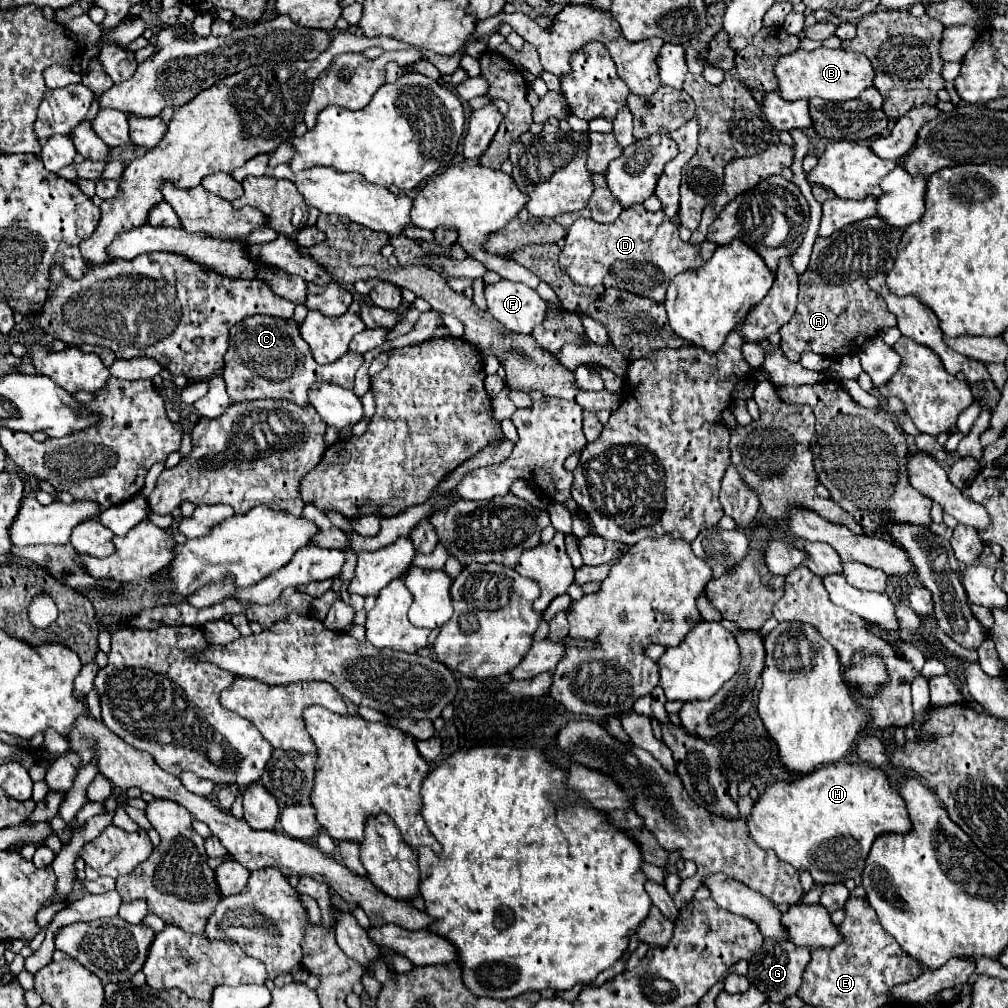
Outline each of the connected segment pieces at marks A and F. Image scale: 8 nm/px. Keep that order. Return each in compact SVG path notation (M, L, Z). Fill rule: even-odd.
M878 216L864 218L862 222L854 222L828 238L816 238L814 250L810 256L808 270L800 276L800 294L798 294L798 306L792 316L792 320L778 330L782 336L780 348L784 356L790 362L798 362L802 352L816 352L826 358L838 358L842 356L842 348L854 344L860 338L874 338L886 328L896 326L896 316L886 308L886 302L882 296L878 296L870 286L868 280L876 274L886 274L890 268L894 268L894 256L898 254L898 240L902 238L902 228L886 228Z
M500 280L498 284L486 284L484 296L488 312L510 332L532 334L548 312L548 302L520 282Z

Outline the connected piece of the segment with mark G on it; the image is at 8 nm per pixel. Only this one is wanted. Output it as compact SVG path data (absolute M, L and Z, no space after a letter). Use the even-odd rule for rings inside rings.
M766 938L762 950L750 962L748 976L760 992L766 992L768 1002L780 1004L788 996L798 992L798 986L802 984L802 974L804 974L804 968L808 962L810 962L810 950L806 946L796 946L796 944L790 944L788 940Z

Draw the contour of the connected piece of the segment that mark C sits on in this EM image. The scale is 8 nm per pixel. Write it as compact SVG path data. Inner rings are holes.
M250 316L246 322L230 328L230 346L224 356L222 378L232 402L274 398L308 406L308 390L314 384L332 382L342 388L354 388L354 374L364 364L364 356L350 352L333 363L320 365L310 356L310 346L302 340L298 328L298 322L292 318L280 320L274 316Z

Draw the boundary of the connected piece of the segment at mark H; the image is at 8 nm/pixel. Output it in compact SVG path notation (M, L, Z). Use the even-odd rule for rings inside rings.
M828 764L794 782L774 782L754 804L748 820L750 836L760 848L772 848L780 860L794 868L810 870L814 882L836 884L858 876L864 870L864 860L874 840L884 832L906 834L912 824L906 812L906 802L896 788L890 786L886 772L870 764Z

